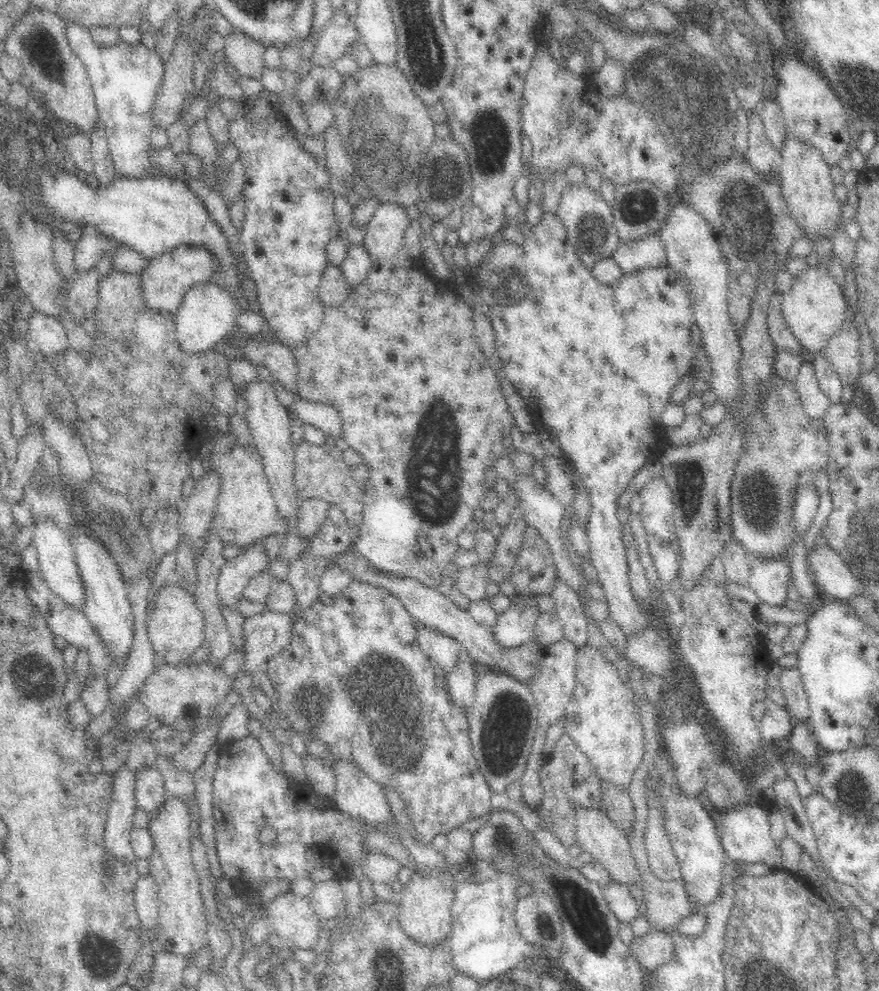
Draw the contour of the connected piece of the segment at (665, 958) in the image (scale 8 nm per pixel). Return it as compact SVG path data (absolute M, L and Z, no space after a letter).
M649 930L643 937L635 936L630 953L646 972L669 962L674 953L671 933Z

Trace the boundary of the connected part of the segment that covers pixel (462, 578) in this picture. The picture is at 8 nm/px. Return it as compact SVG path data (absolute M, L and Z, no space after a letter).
M477 562L474 566L458 569L455 588L464 595L470 604L486 598L485 590L489 583L488 563Z

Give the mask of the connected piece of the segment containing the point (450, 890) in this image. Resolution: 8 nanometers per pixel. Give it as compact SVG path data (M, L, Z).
M413 875L411 880L404 886L402 900L400 900L400 926L404 932L416 940L419 944L433 946L440 942L446 942L449 939L452 924L452 904L454 904L454 884L453 877L438 876L438 878L429 878L429 876Z

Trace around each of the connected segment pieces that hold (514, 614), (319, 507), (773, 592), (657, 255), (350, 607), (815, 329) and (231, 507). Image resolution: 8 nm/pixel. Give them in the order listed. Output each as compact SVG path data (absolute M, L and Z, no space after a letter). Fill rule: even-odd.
M516 595L514 597L518 597L518 600L506 612L498 615L496 622L492 625L492 635L498 646L504 647L504 649L518 648L532 639L535 622L539 615L536 605L534 605L536 595Z
M322 499L302 501L296 516L296 534L302 540L312 542L328 516L329 507Z
M792 550L780 558L751 559L748 582L764 604L772 607L783 606L788 598L788 586L791 584L791 561Z
M658 234L621 242L612 259L625 277L633 278L646 266L667 264L666 251Z
M352 581L340 594L335 597L331 605L316 601L310 608L307 608L301 619L293 624L290 632L290 640L286 648L271 656L266 660L264 672L267 674L272 686L278 695L277 710L280 718L287 723L287 734L301 736L307 746L307 740L316 736L322 741L328 751L332 753L332 758L336 761L348 761L354 767L360 769L366 777L374 783L378 783L382 790L392 789L404 802L404 811L411 822L411 830L414 838L422 845L430 845L432 838L437 834L447 834L452 829L460 828L464 822L480 818L492 807L490 804L491 792L486 784L486 779L480 773L473 755L472 745L469 739L469 724L464 718L464 711L451 704L445 682L436 676L439 673L437 668L429 662L427 653L423 651L417 639L417 627L414 624L408 611L403 607L394 595L384 591L380 587L371 584Z
M824 265L810 266L800 276L793 279L788 291L781 293L781 311L786 324L798 342L806 349L824 351L828 341L845 323L846 306L840 285L830 276Z
M229 434L210 437L210 460L208 474L215 474L218 480L218 494L213 510L212 527L225 544L244 547L262 540L264 536L289 532L289 522L279 514L268 478L264 472L261 455L254 445L240 445Z

